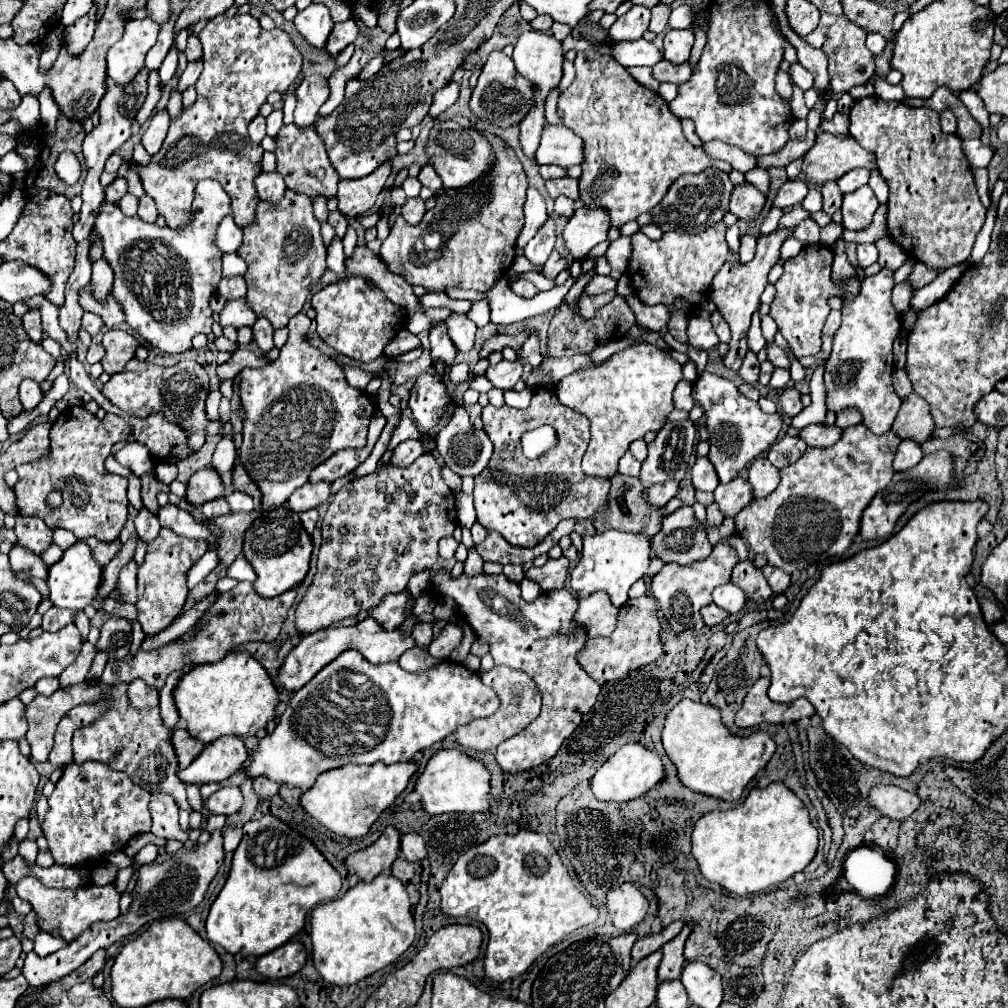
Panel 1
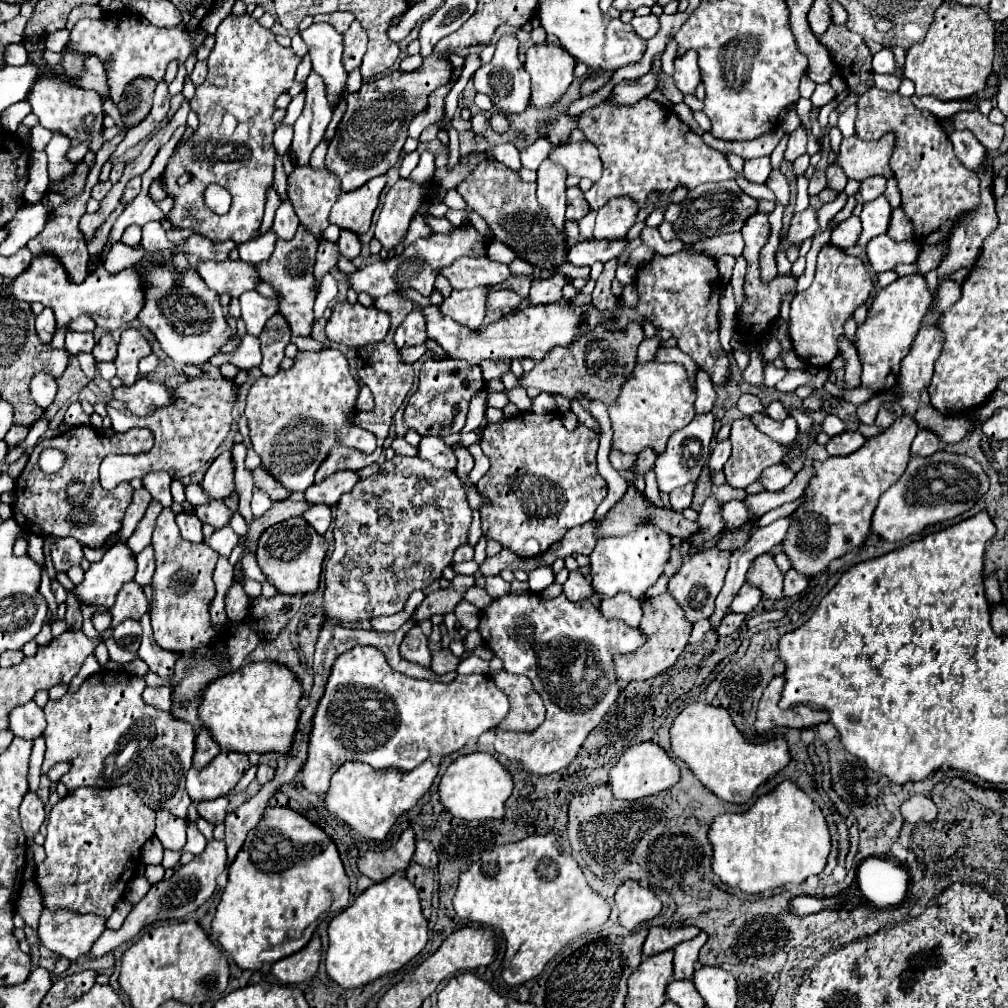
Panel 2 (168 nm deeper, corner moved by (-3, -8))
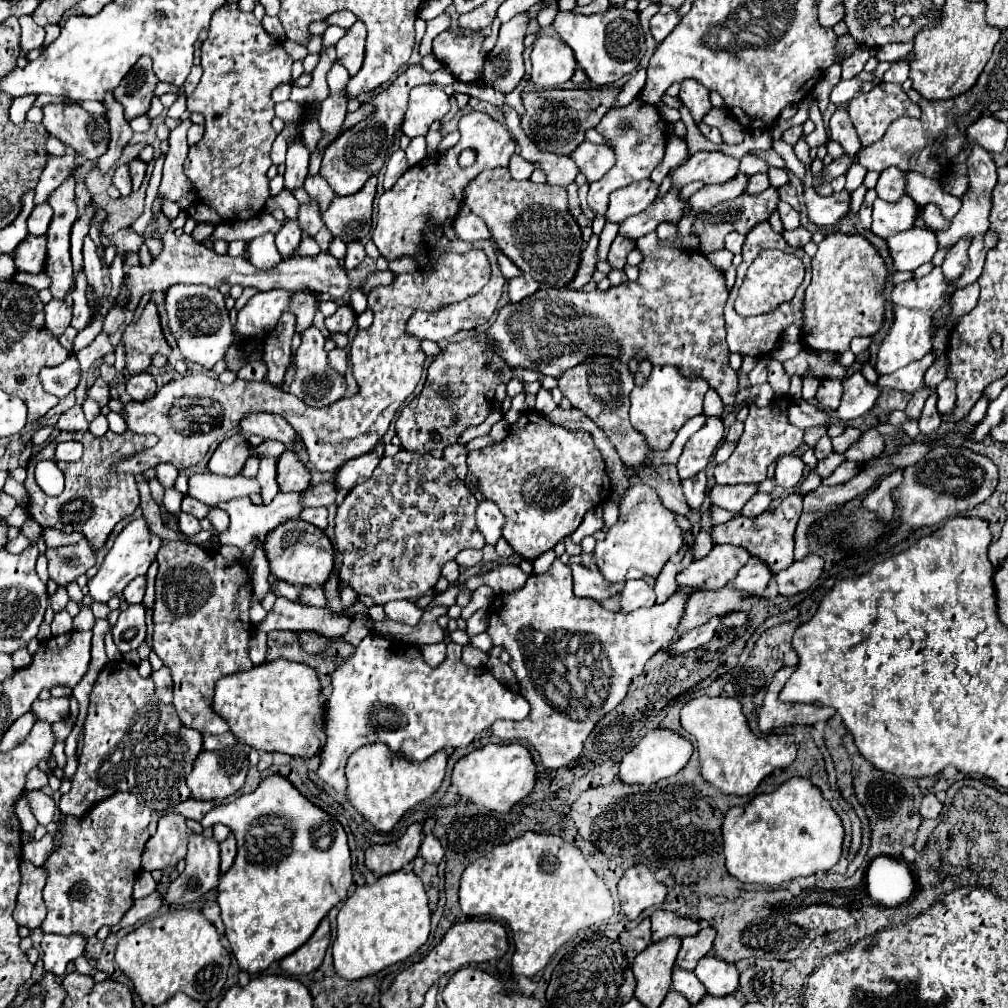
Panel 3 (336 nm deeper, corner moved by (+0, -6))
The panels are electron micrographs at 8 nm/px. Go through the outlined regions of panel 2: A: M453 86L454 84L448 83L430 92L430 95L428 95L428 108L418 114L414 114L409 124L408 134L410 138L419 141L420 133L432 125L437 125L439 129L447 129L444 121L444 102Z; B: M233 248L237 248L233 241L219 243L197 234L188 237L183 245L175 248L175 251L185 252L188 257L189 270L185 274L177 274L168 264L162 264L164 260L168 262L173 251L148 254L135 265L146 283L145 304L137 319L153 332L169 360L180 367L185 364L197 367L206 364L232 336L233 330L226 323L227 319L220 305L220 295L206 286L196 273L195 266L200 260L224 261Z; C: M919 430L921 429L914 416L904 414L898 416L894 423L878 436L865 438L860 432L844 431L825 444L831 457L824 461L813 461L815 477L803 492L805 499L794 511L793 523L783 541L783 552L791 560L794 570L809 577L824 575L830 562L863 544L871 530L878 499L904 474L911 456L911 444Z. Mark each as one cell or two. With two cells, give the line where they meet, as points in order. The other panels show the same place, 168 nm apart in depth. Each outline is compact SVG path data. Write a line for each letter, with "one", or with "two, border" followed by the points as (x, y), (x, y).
A: one
B: one
C: two, border (867, 438), (861, 446), (851, 453), (831, 456)

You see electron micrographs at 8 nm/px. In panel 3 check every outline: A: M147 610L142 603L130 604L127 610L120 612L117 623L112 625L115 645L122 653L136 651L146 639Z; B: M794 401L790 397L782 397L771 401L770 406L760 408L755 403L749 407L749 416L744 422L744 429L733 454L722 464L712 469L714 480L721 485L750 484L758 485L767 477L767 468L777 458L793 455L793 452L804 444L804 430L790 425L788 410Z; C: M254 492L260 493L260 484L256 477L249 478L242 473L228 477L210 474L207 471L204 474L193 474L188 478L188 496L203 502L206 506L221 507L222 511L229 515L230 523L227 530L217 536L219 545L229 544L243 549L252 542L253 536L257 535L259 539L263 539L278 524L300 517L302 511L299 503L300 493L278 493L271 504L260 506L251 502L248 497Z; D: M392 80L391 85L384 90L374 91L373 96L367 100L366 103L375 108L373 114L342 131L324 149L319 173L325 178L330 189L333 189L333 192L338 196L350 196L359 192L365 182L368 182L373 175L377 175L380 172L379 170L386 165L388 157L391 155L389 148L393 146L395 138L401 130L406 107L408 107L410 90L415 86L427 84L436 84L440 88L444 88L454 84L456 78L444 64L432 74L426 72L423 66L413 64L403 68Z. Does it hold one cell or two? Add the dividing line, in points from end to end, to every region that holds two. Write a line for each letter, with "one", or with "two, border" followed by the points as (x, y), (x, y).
A: one
B: one
C: two, border (247, 497), (239, 496), (222, 501), (217, 505)
D: one

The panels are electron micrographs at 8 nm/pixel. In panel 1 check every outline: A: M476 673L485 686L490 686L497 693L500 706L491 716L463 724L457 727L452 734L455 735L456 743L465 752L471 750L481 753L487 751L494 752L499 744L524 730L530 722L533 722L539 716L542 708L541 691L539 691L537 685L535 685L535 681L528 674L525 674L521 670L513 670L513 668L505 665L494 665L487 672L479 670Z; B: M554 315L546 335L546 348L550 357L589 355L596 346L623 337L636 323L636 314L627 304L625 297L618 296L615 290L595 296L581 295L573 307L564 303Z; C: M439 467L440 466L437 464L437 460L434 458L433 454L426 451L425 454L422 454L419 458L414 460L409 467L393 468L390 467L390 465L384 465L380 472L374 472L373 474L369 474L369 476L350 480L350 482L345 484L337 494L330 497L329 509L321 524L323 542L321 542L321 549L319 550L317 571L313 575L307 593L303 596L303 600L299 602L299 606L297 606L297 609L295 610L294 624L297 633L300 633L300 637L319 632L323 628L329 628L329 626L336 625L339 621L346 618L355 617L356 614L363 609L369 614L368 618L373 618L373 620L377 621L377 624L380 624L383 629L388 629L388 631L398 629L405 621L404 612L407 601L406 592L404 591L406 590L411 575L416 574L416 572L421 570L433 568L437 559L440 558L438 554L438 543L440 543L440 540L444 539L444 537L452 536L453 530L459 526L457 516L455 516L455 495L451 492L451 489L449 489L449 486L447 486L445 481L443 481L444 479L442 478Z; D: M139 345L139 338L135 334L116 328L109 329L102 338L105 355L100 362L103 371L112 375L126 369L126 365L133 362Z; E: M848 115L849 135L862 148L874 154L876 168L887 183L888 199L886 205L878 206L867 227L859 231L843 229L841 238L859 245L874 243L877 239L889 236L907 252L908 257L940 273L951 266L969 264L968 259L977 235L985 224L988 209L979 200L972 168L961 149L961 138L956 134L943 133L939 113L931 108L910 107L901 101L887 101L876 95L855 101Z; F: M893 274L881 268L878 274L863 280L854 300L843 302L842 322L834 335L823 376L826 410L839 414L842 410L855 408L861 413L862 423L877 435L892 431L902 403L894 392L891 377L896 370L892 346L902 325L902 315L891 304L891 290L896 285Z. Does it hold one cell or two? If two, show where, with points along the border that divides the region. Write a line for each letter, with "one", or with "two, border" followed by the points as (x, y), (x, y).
A: one
B: two, border (616, 294), (590, 319), (585, 319), (579, 314), (577, 304)
C: two, border (403, 592), (386, 594), (367, 611)
D: one
E: two, border (886, 205), (885, 220), (886, 235)
F: one

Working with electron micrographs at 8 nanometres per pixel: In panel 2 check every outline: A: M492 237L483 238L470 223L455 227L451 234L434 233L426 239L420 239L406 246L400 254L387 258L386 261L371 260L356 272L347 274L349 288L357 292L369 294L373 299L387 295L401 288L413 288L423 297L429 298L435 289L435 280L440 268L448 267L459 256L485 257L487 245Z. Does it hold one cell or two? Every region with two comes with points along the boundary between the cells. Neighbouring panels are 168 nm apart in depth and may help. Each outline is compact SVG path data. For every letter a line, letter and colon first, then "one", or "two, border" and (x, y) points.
A: one

